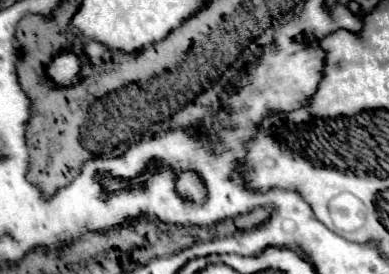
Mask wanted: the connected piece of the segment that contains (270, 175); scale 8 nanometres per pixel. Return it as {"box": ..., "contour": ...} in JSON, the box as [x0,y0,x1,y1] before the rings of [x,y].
{"box":[249,133,349,233],"contour":[[[261,133],[261,137],[257,137],[249,145],[249,163],[253,167],[253,173],[249,175],[251,187],[261,189],[261,191],[265,191],[269,187],[297,189],[307,199],[307,203],[313,207],[315,217],[334,233],[337,231],[337,227],[333,225],[333,221],[329,217],[327,205],[337,195],[349,193],[349,177],[345,177],[345,173],[341,173],[341,169],[313,169],[313,165],[309,165],[309,161],[305,161],[305,157],[293,157],[293,153],[285,153],[285,149],[279,149],[277,145],[273,145],[271,139],[265,139],[265,133]]]}

